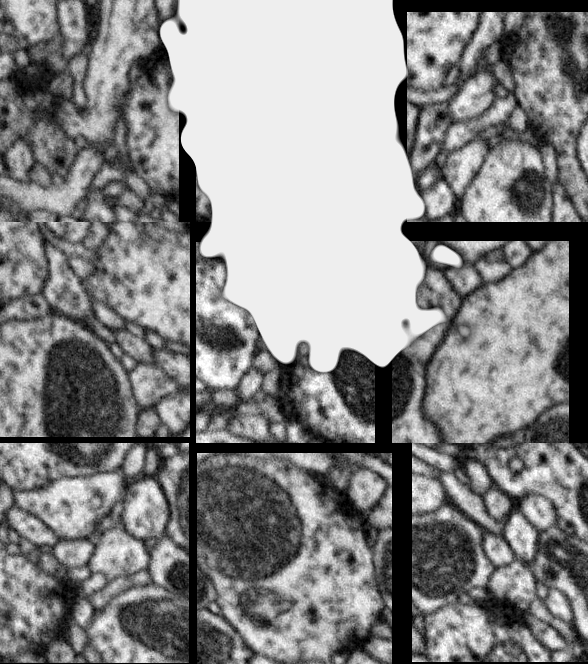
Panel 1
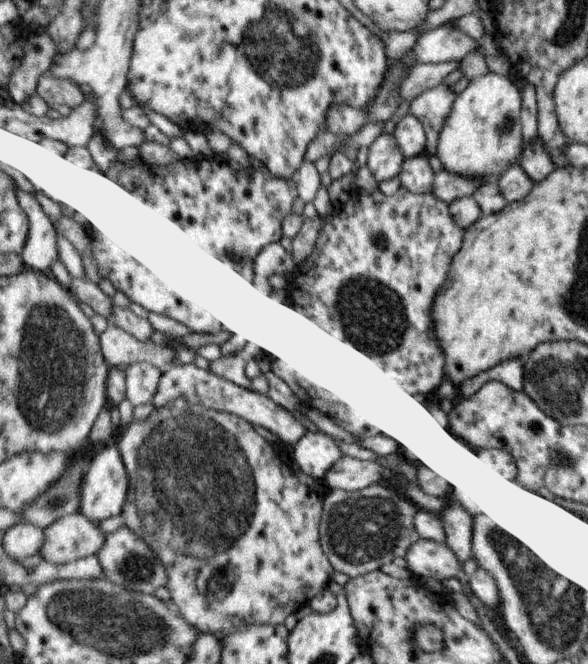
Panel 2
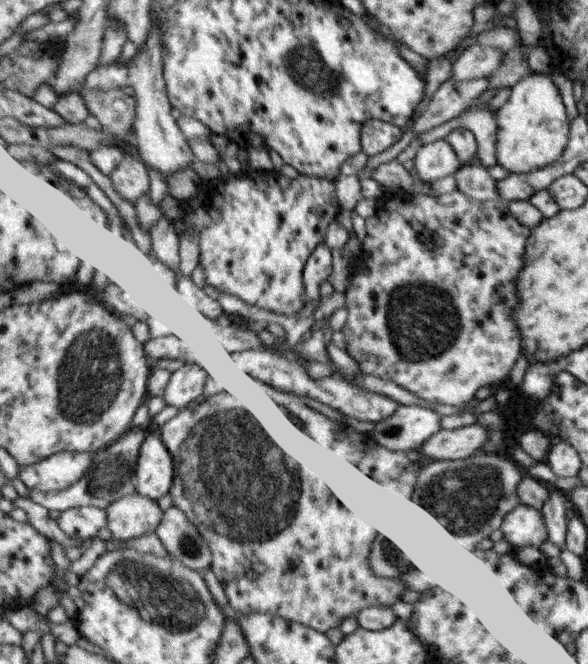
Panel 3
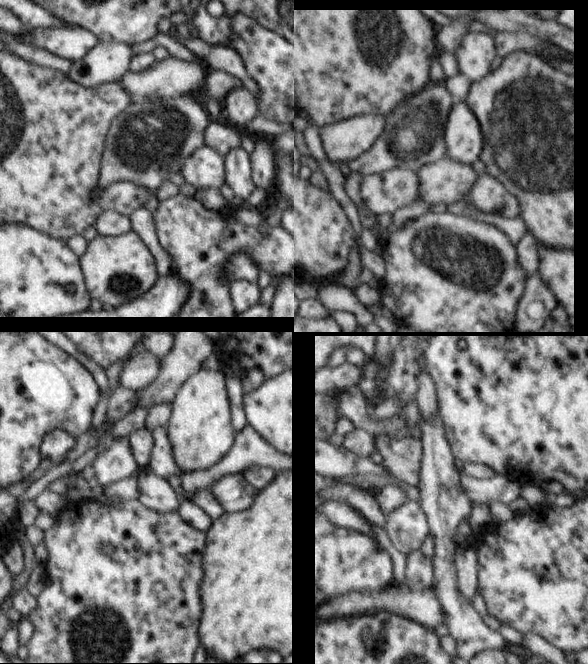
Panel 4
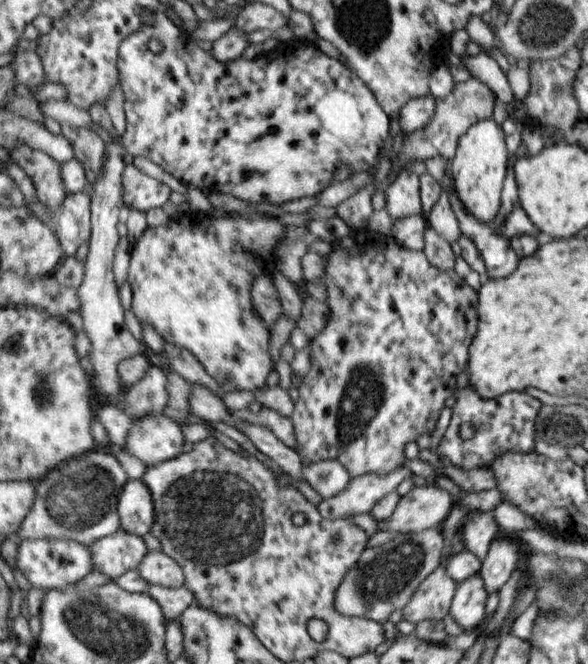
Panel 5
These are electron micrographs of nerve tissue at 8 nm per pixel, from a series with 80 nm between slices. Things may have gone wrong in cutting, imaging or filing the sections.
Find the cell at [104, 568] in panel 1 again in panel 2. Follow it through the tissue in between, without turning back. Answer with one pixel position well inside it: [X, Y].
[71, 538]

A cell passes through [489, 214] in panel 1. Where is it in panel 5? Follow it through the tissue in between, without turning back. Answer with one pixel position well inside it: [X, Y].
[477, 177]

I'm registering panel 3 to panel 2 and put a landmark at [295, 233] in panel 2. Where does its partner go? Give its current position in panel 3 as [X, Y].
[344, 238]

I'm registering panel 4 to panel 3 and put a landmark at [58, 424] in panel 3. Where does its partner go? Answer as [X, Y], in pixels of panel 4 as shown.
[359, 81]

